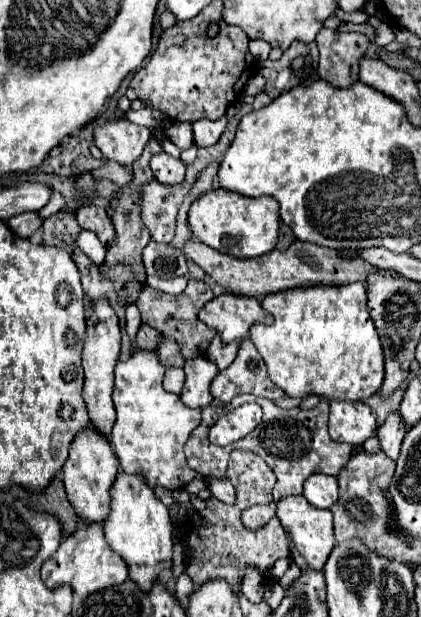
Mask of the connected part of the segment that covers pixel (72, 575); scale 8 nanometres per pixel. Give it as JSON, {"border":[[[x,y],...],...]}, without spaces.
{"border":[[[82,522],[80,528],[76,528],[76,532],[72,532],[70,536],[64,536],[64,540],[60,542],[60,548],[54,552],[54,556],[50,560],[46,560],[46,564],[42,566],[42,578],[46,580],[48,588],[56,588],[58,584],[66,582],[72,586],[72,590],[80,598],[86,598],[88,594],[92,594],[96,590],[122,584],[128,578],[128,568],[126,568],[126,562],[122,560],[122,556],[114,554],[114,550],[106,542],[102,526],[96,522],[92,522],[92,524]]]}

